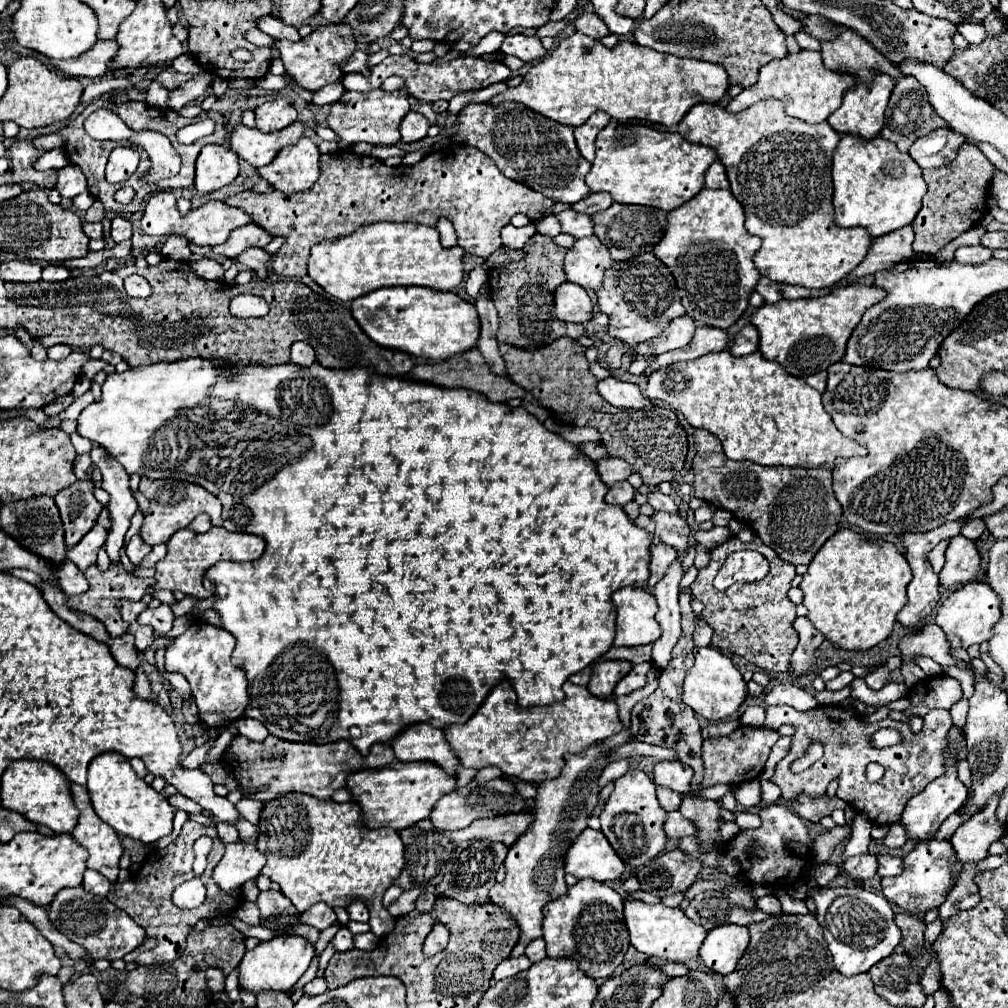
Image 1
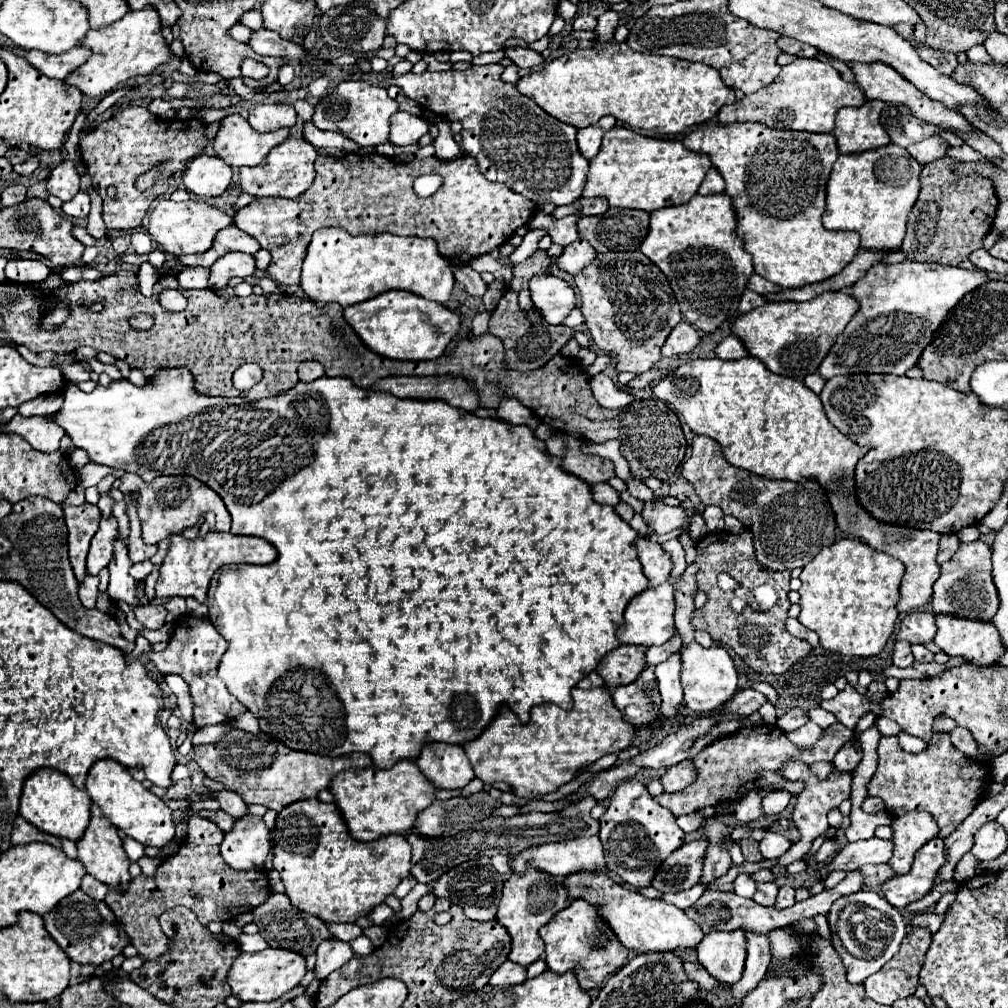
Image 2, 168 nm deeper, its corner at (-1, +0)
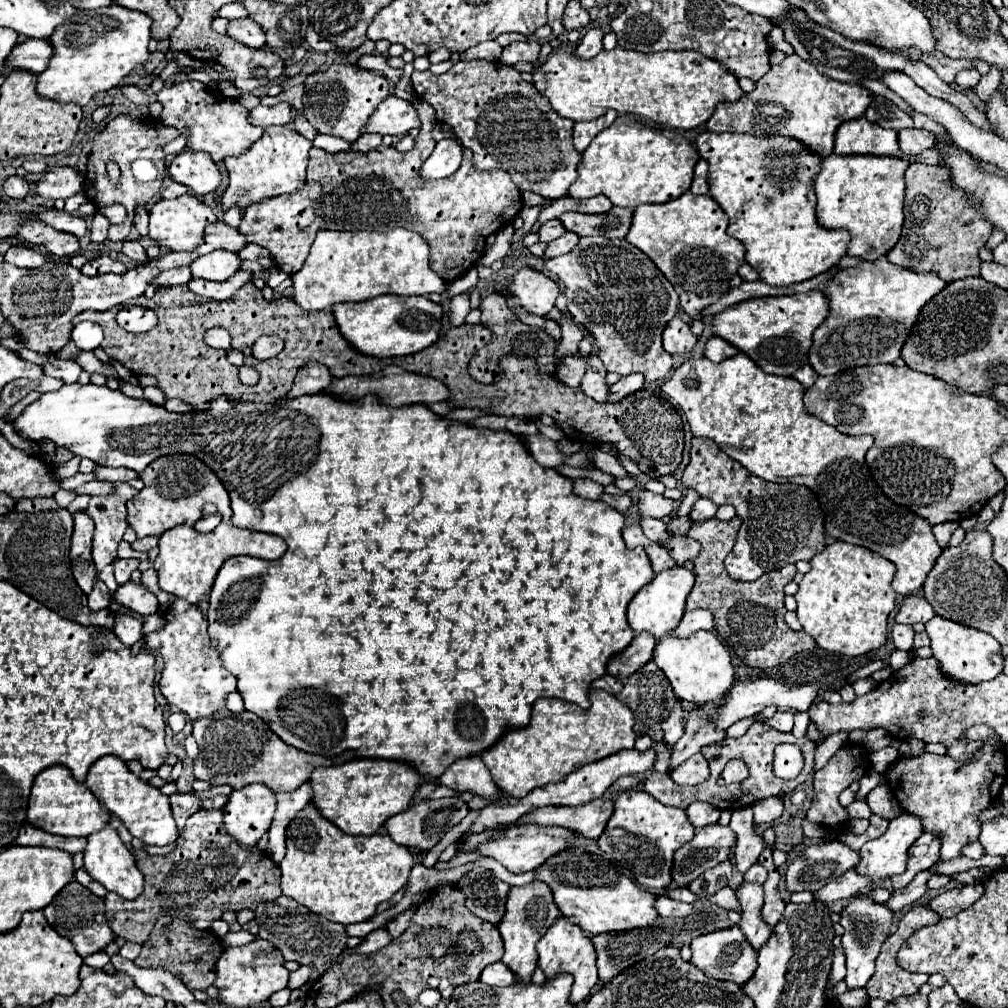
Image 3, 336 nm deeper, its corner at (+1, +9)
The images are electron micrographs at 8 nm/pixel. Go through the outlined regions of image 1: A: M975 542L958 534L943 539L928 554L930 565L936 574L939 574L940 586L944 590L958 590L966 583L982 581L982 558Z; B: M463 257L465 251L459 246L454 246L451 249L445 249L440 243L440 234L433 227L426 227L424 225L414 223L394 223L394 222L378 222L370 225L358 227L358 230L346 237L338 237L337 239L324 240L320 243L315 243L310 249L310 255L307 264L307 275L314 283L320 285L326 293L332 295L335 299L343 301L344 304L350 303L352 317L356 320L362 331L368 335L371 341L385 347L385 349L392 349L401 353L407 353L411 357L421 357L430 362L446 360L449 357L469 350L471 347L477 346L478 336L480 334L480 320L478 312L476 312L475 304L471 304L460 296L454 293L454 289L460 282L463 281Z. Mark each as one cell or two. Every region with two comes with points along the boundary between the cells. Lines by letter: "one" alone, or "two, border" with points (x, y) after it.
A: two, border (950, 538), (944, 552), (944, 564), (939, 574)
B: two, border (452, 292), (421, 285), (384, 286), (357, 296), (349, 302)

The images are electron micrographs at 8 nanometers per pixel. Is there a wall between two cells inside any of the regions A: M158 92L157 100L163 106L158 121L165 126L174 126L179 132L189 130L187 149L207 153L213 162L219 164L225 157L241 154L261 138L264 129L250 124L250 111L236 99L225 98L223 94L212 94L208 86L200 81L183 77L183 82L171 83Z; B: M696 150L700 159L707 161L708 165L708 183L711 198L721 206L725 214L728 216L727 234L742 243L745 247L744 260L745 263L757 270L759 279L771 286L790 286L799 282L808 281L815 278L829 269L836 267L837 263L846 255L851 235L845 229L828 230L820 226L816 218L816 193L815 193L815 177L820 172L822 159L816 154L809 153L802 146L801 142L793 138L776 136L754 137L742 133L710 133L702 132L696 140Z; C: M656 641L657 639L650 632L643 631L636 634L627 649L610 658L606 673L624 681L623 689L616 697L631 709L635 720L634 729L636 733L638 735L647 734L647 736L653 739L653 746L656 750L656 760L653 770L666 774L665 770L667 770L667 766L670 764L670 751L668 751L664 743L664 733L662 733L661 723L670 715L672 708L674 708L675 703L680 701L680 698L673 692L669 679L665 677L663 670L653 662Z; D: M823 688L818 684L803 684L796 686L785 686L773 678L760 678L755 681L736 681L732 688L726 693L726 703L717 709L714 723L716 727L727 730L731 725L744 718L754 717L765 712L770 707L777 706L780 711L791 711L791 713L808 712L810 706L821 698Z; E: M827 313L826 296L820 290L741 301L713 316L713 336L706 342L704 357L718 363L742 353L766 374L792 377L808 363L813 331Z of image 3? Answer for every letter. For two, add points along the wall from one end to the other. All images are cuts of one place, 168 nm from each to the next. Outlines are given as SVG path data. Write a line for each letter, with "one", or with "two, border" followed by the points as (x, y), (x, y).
A: one
B: one
C: two, border (652, 659), (637, 669), (623, 680)
D: one
E: two, border (713, 335), (725, 339), (739, 352)

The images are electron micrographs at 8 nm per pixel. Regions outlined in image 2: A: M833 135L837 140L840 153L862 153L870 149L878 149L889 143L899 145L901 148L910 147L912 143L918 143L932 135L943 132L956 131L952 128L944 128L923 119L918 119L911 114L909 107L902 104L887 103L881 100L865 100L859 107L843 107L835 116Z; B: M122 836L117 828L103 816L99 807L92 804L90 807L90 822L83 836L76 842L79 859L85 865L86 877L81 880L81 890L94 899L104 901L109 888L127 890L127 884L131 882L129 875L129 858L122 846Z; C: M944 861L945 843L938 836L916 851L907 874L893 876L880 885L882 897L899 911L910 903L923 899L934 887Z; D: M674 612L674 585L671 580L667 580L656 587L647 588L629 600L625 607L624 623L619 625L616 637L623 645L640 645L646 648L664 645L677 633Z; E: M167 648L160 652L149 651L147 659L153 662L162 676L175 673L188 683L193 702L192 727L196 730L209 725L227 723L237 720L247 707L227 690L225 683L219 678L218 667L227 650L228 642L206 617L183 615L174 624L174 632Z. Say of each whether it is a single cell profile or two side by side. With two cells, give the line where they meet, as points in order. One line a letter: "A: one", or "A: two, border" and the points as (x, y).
A: two, border (886, 104), (880, 111), (879, 121), (890, 142)
B: two, border (87, 874), (92, 874), (110, 887)
C: one
D: one
E: one

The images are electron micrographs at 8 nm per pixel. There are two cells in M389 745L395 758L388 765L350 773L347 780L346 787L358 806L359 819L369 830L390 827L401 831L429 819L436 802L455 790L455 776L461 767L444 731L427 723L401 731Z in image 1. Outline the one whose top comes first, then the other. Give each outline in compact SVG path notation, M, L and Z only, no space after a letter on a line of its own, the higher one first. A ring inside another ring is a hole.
M427 723L401 731L389 745L392 746L395 759L402 762L429 761L452 776L456 776L461 767L444 731Z
M393 759L379 769L365 769L350 773L347 789L352 802L358 806L359 819L369 830L385 827L406 829L419 821L429 819L436 802L455 790L455 776L446 773L429 761L402 762Z

